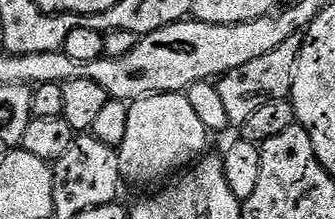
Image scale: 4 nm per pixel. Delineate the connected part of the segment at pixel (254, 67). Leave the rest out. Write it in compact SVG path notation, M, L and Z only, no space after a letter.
M302 34L291 35L291 39L279 43L275 51L267 51L267 55L259 55L259 59L251 59L251 63L243 63L243 67L235 67L235 71L227 71L220 77L216 86L219 99L223 99L230 126L239 127L247 123L247 119L251 119L251 114L259 111L259 107L264 107L267 103L290 100L297 60L304 42Z

